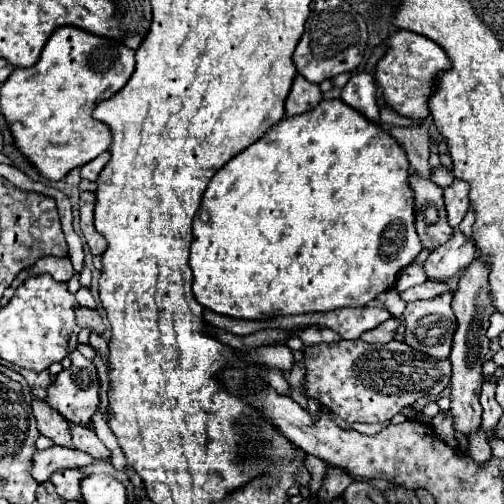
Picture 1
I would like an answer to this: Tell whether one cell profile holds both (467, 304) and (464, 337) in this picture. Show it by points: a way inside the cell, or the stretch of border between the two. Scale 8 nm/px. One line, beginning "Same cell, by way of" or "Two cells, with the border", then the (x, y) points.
Same cell, by way of (465, 322)

